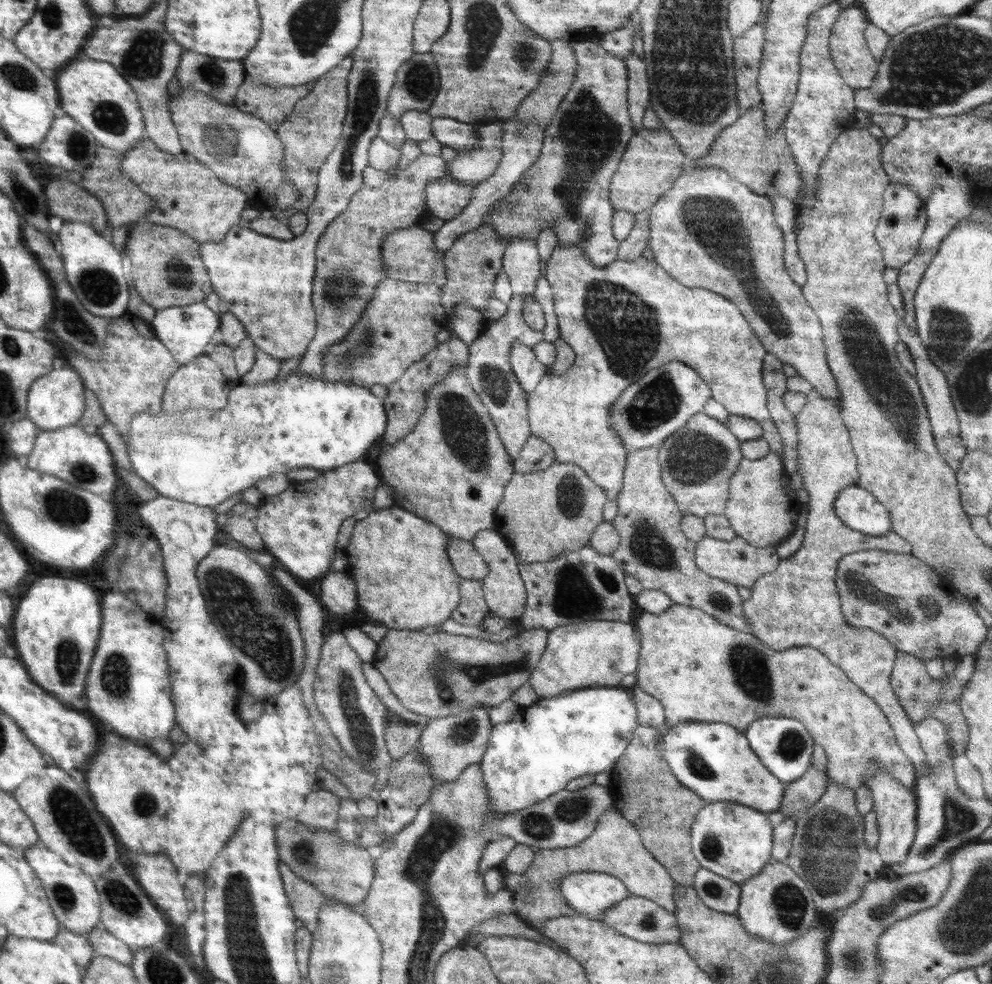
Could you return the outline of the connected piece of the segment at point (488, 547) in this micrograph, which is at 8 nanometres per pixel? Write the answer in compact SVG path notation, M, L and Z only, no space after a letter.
M484 529L471 540L488 567L488 574L480 580L489 612L505 619L520 618L527 601L527 590L517 567L517 557L507 540L494 529Z

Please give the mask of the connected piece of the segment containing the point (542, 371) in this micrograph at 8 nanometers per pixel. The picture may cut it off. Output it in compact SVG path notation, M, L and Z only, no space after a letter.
M521 342L512 343L509 355L513 373L528 398L540 379L546 376L548 366L536 358L533 347L526 346Z

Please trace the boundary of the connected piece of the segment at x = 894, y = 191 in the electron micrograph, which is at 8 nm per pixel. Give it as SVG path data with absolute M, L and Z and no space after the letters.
M892 184L886 187L883 196L883 210L878 220L874 237L883 253L886 267L900 269L904 267L917 252L918 242L922 238L927 224L925 203L920 196L912 193L907 184Z

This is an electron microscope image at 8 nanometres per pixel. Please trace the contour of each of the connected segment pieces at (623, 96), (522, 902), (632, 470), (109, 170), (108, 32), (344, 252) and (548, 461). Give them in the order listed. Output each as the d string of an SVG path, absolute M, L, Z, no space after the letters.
M579 37L578 40L571 41L571 47L574 51L577 62L573 83L567 95L558 105L557 111L553 114L551 123L544 130L543 145L541 153L537 158L537 162L527 170L524 177L512 187L512 191L510 191L508 195L504 196L504 199L496 201L496 203L492 205L492 209L488 206L488 211L486 211L486 214L482 217L482 222L484 224L488 224L488 226L492 226L492 228L494 228L494 232L498 234L498 237L508 240L509 243L516 238L529 238L536 241L542 230L552 230L552 232L556 234L557 245L562 245L564 247L566 245L576 245L581 248L580 250L582 250L588 258L590 258L592 266L596 266L596 268L604 268L604 266L612 264L612 262L616 262L619 250L619 240L616 240L612 231L614 209L612 209L612 205L610 205L609 198L611 178L614 176L619 162L623 158L624 151L626 150L630 138L632 138L632 135L635 133L631 125L631 118L628 110L627 68L625 62L621 58L618 58L616 55L610 54L607 50L604 50L604 47L596 41L587 41L586 39Z
M614 806L600 816L594 832L580 844L559 849L536 850L532 866L525 872L529 888L513 892L513 913L536 930L539 930L546 919L575 914L573 908L559 896L558 880L564 875L584 871L611 874L624 883L630 895L652 899L668 912L675 912L675 882L664 866L652 858L636 827Z
M651 446L628 452L623 487L616 498L617 515L611 522L620 537L620 542L618 548L611 555L624 572L631 574L638 582L641 582L644 589L661 590L675 604L703 610L726 626L750 633L751 628L743 617L743 601L738 594L738 587L720 578L714 578L696 566L695 542L686 538L681 529L682 513L661 479L658 448L659 446Z
M97 145L97 156L95 156L94 162L81 173L83 176L81 185L84 190L94 195L98 202L102 204L104 212L106 212L106 218L108 218L108 227L111 229L124 226L131 228L139 220L144 219L146 213L156 206L150 196L144 194L129 176L121 172L121 160L128 151L112 150Z
M166 2L153 4L145 13L120 22L97 25L88 35L82 52L92 60L109 62L136 93L144 117L147 137L168 154L183 152L178 131L169 111L168 82L177 72L183 48L166 30Z
M422 153L402 171L393 173L382 186L370 188L363 184L352 195L346 211L336 216L320 235L315 248L316 271L312 293L316 329L299 365L303 372L321 376L327 348L346 338L346 334L356 326L356 321L360 320L368 301L372 300L376 285L382 279L388 279L381 251L385 237L396 230L420 227L424 216L432 216L426 207L425 186L445 176L445 164L440 155Z
M531 434L520 449L519 457L513 461L513 469L519 474L529 474L546 470L555 463L554 449L545 440Z

